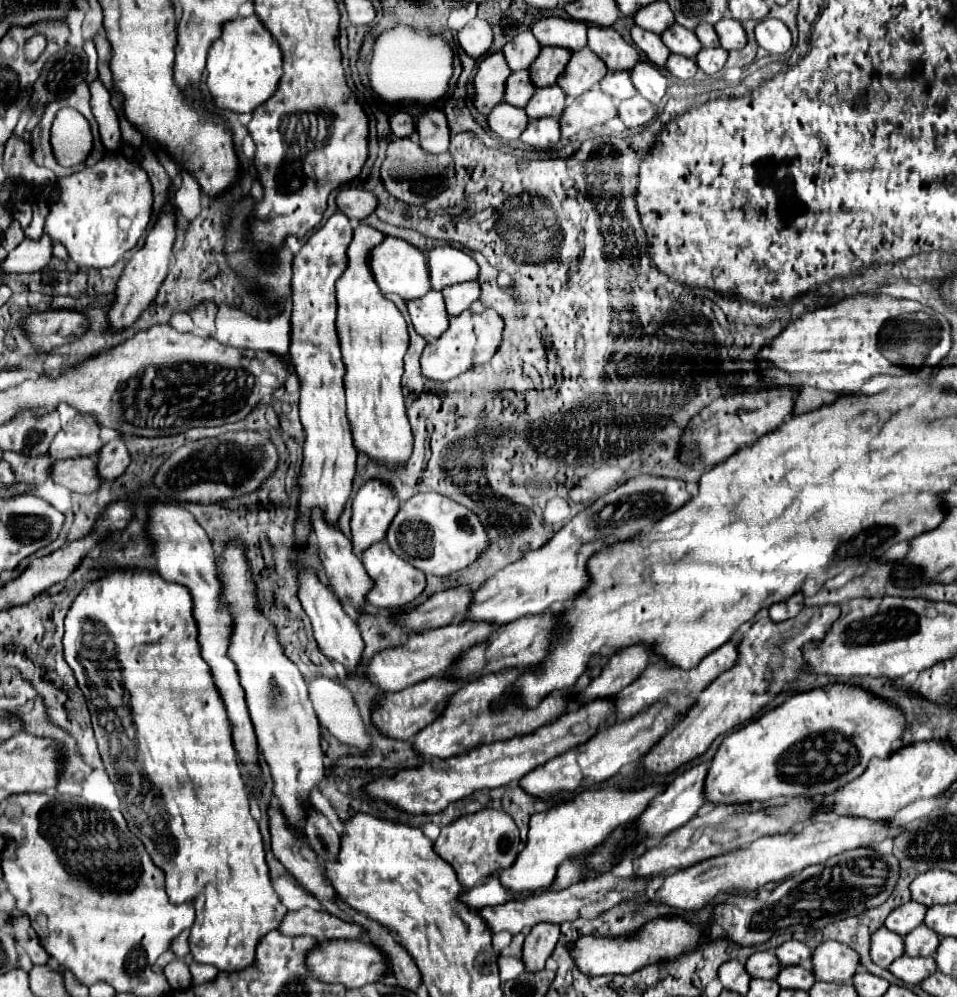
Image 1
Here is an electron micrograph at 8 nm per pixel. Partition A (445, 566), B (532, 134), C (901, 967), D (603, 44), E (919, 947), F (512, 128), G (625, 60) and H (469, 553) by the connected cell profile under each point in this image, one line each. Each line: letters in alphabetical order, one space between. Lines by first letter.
A H
B
C
D G
E
F

